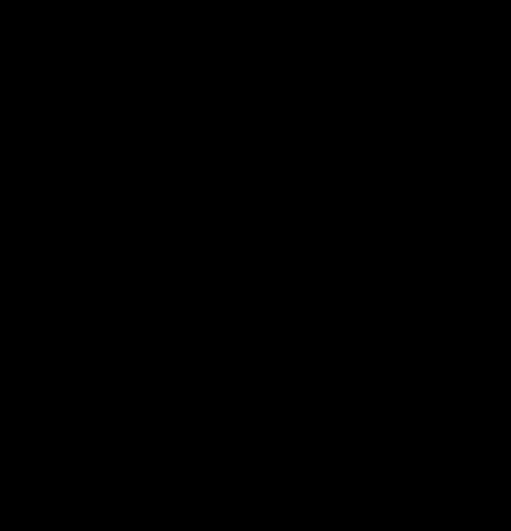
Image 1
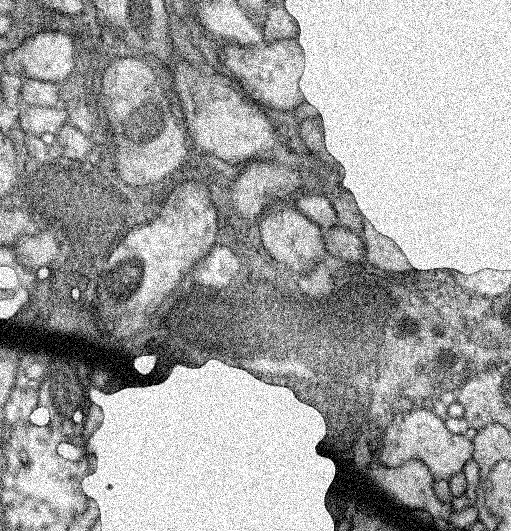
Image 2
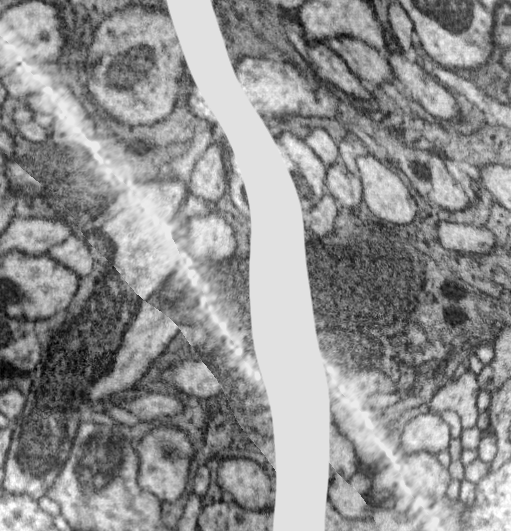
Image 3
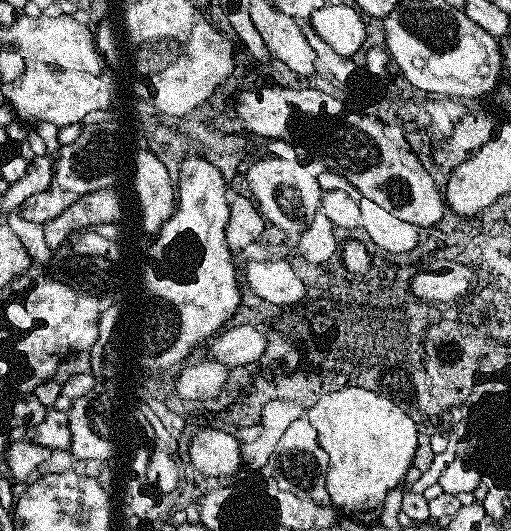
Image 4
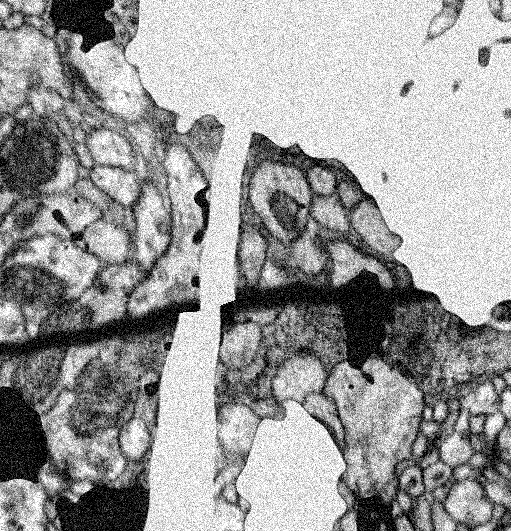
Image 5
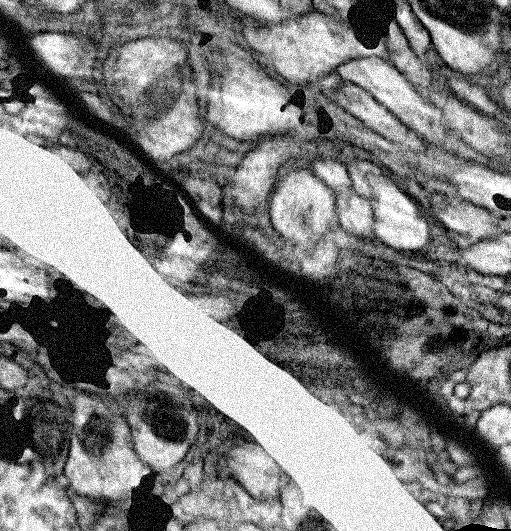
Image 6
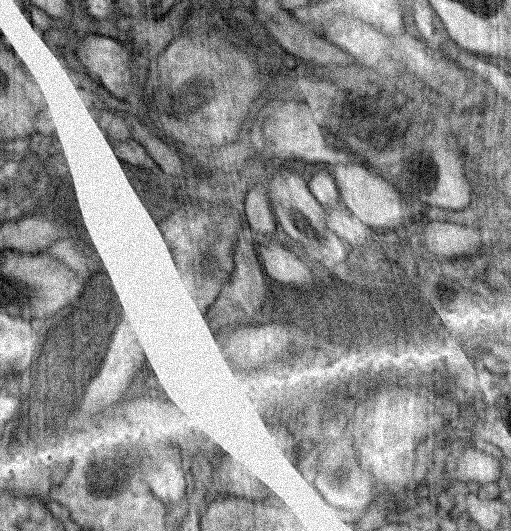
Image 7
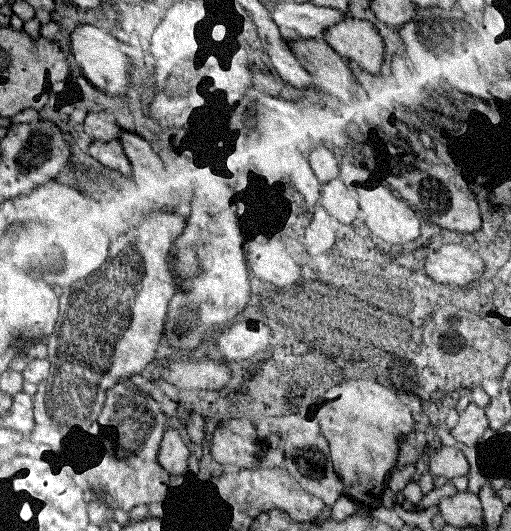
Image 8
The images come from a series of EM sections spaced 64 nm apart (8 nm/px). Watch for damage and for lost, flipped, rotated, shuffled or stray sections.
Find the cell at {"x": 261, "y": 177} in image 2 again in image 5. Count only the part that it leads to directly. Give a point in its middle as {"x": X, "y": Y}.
{"x": 252, "y": 249}

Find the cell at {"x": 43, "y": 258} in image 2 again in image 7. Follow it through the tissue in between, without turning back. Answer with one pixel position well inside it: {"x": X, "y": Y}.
{"x": 68, "y": 252}

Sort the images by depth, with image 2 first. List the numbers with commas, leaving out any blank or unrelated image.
2, 6, 3, 7, 8, 4, 5

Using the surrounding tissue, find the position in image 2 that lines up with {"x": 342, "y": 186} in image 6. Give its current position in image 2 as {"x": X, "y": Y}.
{"x": 325, "y": 217}

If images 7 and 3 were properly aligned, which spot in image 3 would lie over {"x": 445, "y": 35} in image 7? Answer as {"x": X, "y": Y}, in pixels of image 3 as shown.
{"x": 421, "y": 49}

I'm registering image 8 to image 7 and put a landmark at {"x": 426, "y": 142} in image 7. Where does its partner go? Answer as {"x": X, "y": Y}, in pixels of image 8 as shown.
{"x": 434, "y": 169}

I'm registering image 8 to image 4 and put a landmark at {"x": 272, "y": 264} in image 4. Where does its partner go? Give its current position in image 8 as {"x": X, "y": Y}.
{"x": 276, "y": 252}

